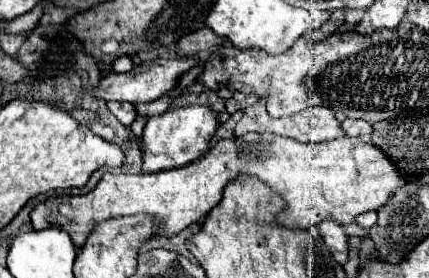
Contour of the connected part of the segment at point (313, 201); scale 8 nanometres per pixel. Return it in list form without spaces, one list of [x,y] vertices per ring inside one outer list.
[[[248,133],[240,139],[218,141],[200,159],[178,169],[138,175],[104,173],[90,193],[48,199],[34,207],[30,219],[36,231],[50,227],[64,229],[78,249],[84,247],[88,235],[100,221],[136,213],[154,217],[158,237],[174,237],[192,223],[202,223],[210,209],[222,199],[224,187],[236,181],[236,175],[254,175],[284,199],[284,209],[276,217],[276,223],[288,229],[314,227],[326,219],[348,225],[364,211],[378,211],[392,193],[406,183],[404,175],[380,149],[358,137],[304,145],[272,133]]]

